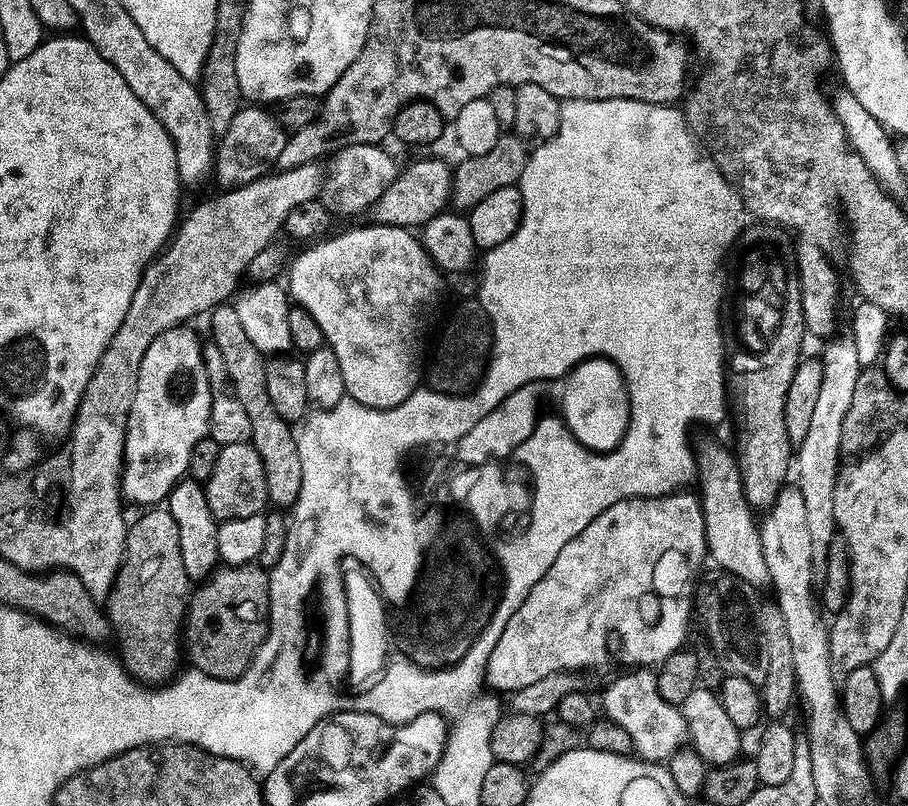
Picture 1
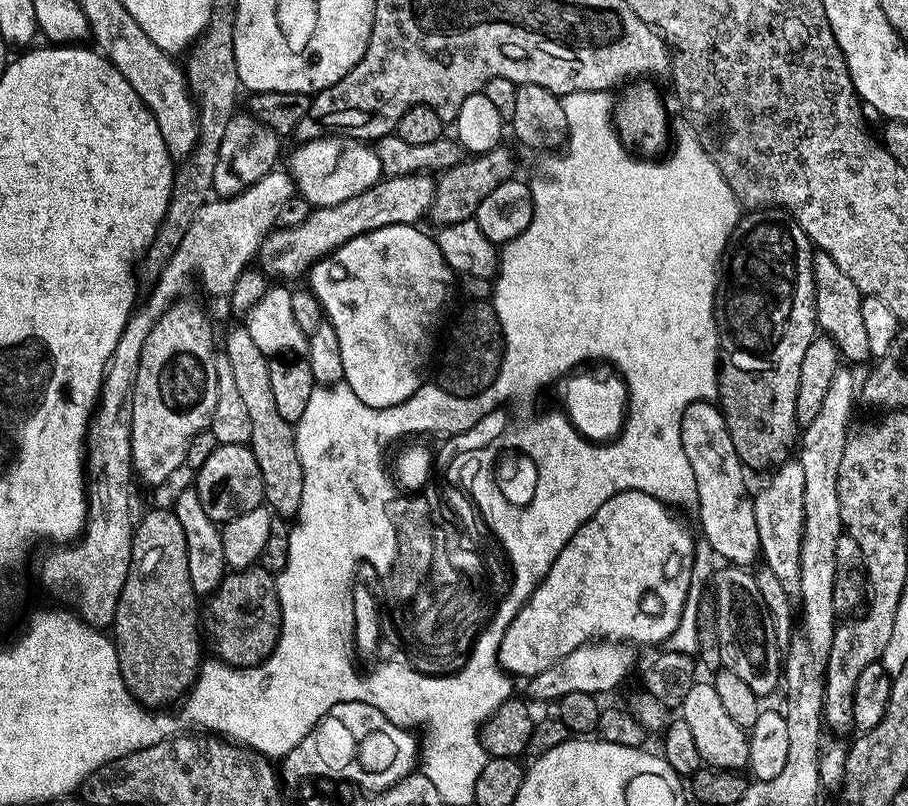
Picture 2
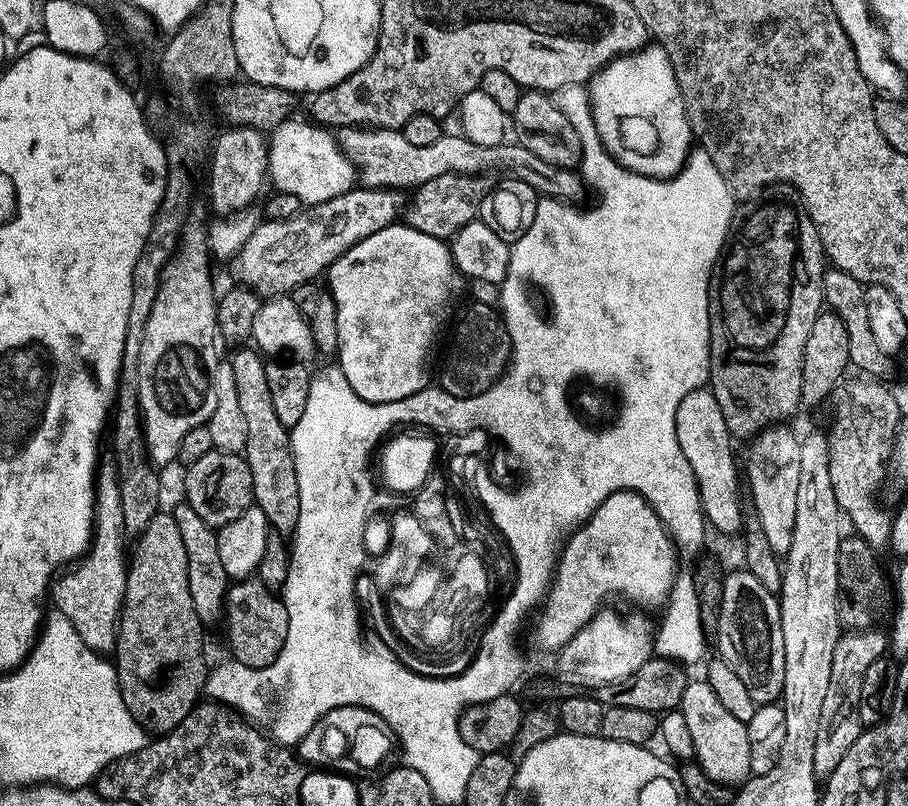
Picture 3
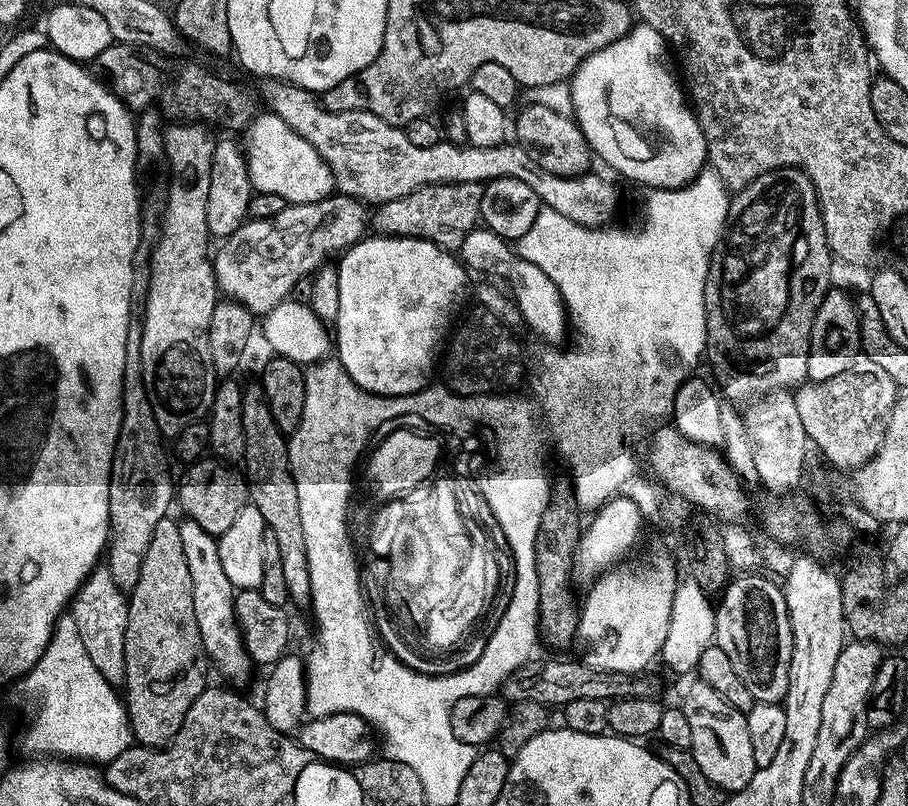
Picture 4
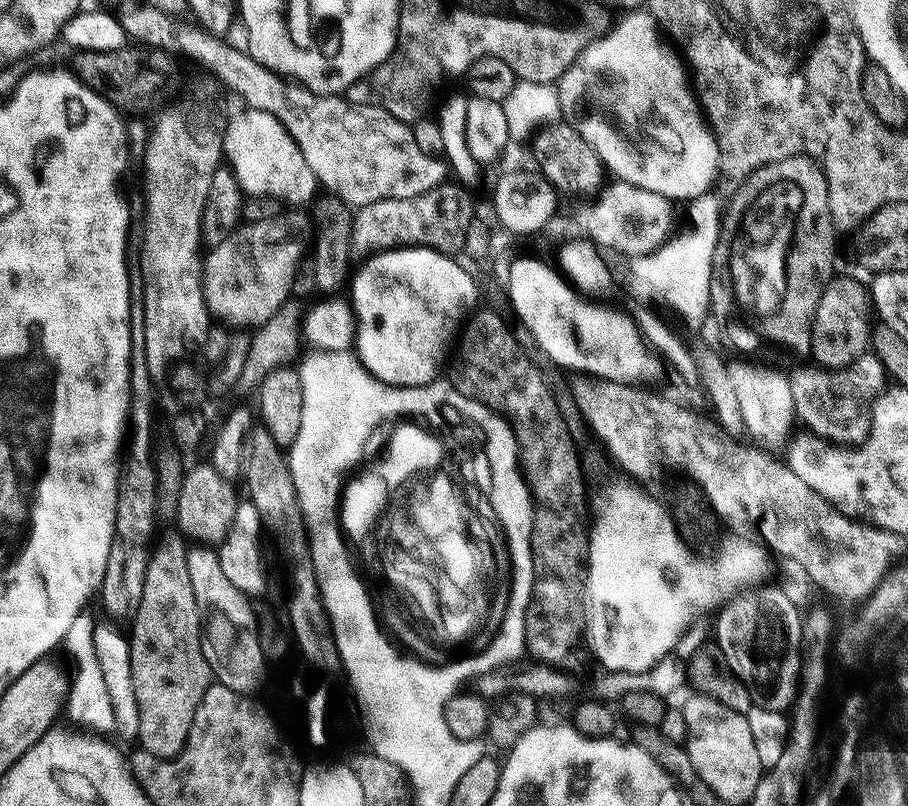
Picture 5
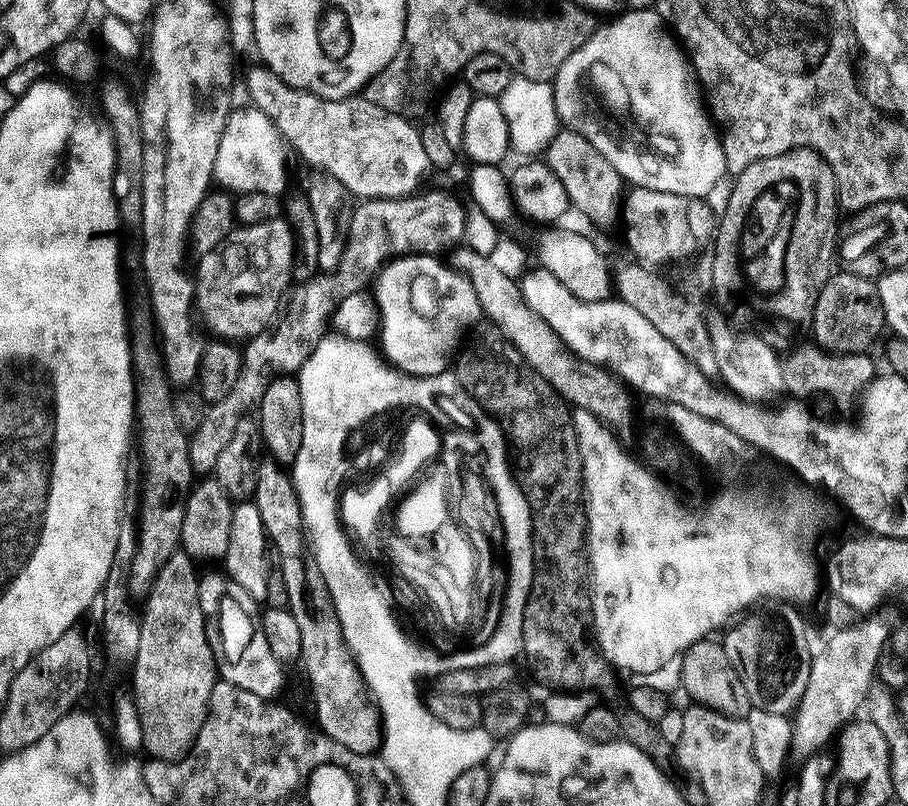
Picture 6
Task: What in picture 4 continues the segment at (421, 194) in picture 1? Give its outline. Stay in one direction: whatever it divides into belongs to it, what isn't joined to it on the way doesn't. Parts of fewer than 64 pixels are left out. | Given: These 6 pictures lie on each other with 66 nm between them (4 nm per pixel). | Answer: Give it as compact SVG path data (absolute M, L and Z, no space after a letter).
M333 194L328 199L318 202L285 207L284 212L272 220L249 219L233 236L219 245L220 253L215 253L216 287L227 299L237 300L253 314L266 314L274 310L276 304L281 304L283 300L292 296L292 288L298 282L298 278L311 277L329 259L327 256L335 257L349 246L365 239L369 228L369 205L353 196L343 194Z

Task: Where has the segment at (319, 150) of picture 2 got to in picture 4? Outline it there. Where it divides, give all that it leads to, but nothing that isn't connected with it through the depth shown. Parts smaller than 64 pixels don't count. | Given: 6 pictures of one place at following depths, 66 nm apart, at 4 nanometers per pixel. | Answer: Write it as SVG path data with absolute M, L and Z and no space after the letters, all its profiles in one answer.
M272 111L257 115L246 129L248 144L246 155L252 186L256 192L278 194L289 205L309 204L326 200L333 195L336 179L332 177L330 166L320 157L318 150L302 138Z

